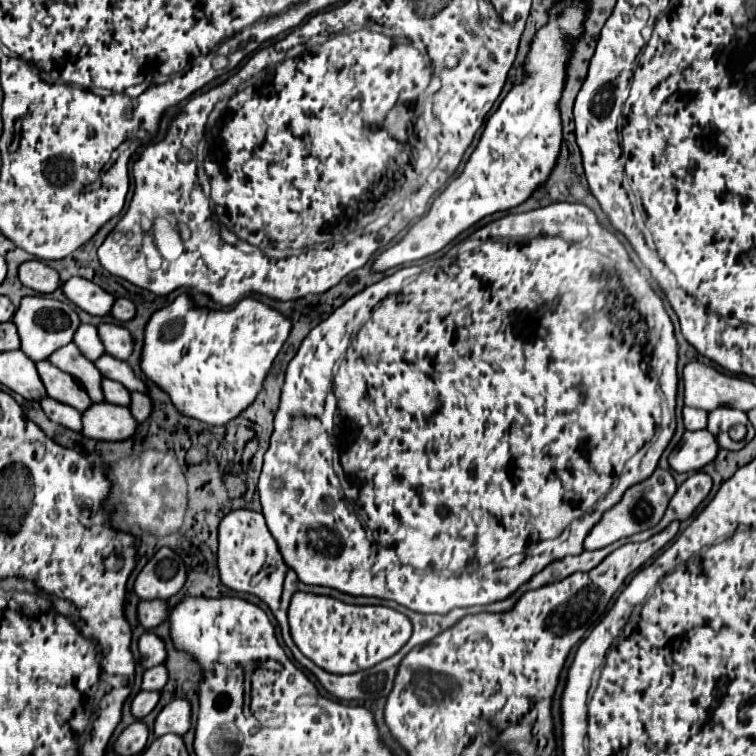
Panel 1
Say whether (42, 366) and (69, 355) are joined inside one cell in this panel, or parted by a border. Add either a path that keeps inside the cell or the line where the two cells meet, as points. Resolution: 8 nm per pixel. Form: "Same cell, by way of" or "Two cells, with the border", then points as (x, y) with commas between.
Two cells, with the border (49, 360), (55, 367), (77, 379), (87, 390), (93, 403)

